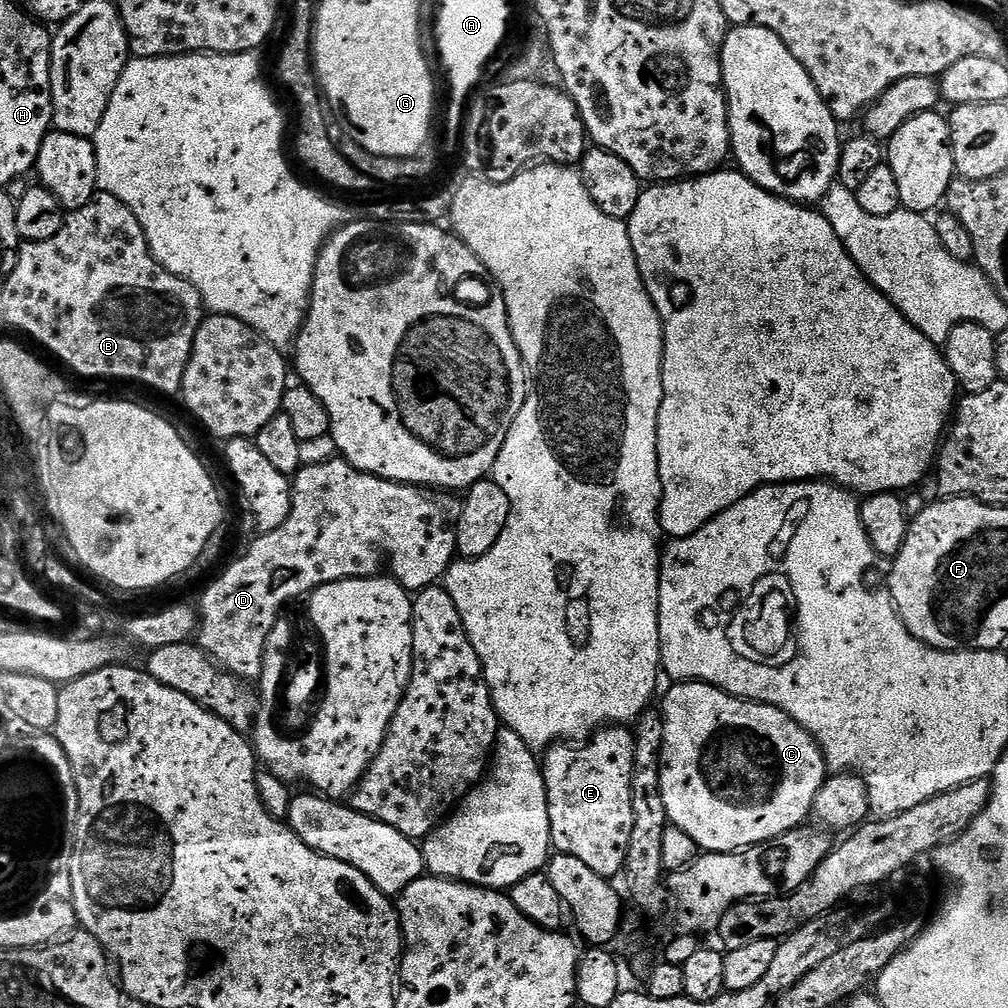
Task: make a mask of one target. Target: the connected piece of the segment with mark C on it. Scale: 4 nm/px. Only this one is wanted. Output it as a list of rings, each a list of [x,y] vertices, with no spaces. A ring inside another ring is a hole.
[[[676,682],[664,696],[662,711],[664,713],[664,745],[660,751],[660,780],[662,799],[666,806],[669,821],[677,824],[704,852],[739,852],[741,848],[752,848],[755,844],[764,844],[767,840],[778,838],[782,834],[801,827],[809,819],[812,803],[818,790],[826,779],[824,753],[812,735],[794,718],[787,716],[769,704],[759,704],[756,700],[740,700],[713,684],[699,682]]]

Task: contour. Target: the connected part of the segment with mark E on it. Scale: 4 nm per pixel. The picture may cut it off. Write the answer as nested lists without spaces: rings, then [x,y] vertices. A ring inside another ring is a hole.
[[[605,726],[575,746],[568,742],[553,744],[542,756],[552,848],[586,862],[594,874],[605,878],[623,873],[633,833],[631,770],[635,749],[636,738],[631,727]]]

